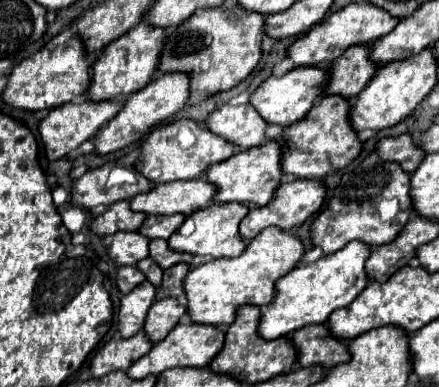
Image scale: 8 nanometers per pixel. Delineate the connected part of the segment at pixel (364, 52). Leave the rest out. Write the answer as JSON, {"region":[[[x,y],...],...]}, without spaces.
{"region":[[[368,43],[354,45],[344,51],[330,67],[330,83],[326,93],[328,95],[342,95],[354,99],[360,91],[368,85],[370,77],[380,69],[376,63],[368,63]]]}

